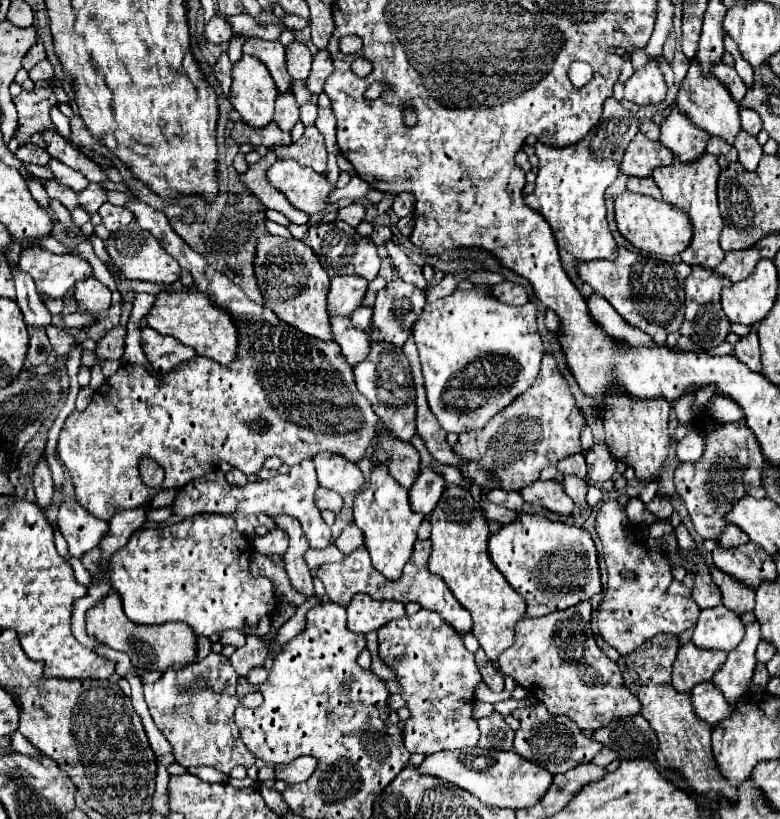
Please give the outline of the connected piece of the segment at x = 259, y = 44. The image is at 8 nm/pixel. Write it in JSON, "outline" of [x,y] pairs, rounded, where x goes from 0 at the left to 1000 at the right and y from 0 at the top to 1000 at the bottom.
{"outline":[[[315,49],[313,51],[313,66],[321,66],[326,71],[331,71],[344,88],[349,90],[354,105],[356,105],[356,115],[367,115],[374,110],[374,95],[367,85],[367,71],[364,71],[364,59],[359,51],[344,51],[344,49]]]}

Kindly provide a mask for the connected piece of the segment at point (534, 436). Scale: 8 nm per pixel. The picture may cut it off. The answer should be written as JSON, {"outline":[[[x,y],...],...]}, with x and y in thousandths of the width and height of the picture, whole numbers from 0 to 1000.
{"outline":[[[697,432],[692,457],[685,464],[685,469],[664,484],[654,496],[649,496],[644,503],[638,503],[623,520],[621,525],[610,530],[590,530],[590,537],[579,545],[579,549],[590,557],[597,559],[603,567],[603,579],[592,579],[595,586],[603,586],[603,591],[613,591],[618,601],[628,601],[633,596],[641,598],[669,598],[672,593],[679,593],[682,589],[690,586],[692,576],[700,569],[713,569],[721,559],[736,557],[744,552],[744,527],[751,520],[749,508],[744,498],[738,498],[736,484],[731,481],[731,474],[726,464],[721,462],[718,452],[713,449],[713,440],[708,432]]]}

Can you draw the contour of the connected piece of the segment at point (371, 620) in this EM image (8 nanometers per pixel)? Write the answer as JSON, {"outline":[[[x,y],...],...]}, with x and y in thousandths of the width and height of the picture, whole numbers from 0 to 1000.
{"outline":[[[454,725],[451,735],[444,742],[446,757],[444,764],[451,772],[477,772],[487,764],[497,762],[500,757],[515,755],[518,737],[508,733],[479,733],[472,725]]]}

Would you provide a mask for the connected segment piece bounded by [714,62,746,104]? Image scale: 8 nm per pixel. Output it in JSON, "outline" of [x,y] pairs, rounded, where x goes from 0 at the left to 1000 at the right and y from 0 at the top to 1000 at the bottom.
{"outline":[[[923,76],[923,78],[915,81],[915,93],[933,107],[938,122],[949,127],[949,122],[951,122],[954,115],[956,115],[956,105],[954,105],[951,95],[946,93],[946,88],[941,85],[941,81],[931,81],[931,78]]]}

